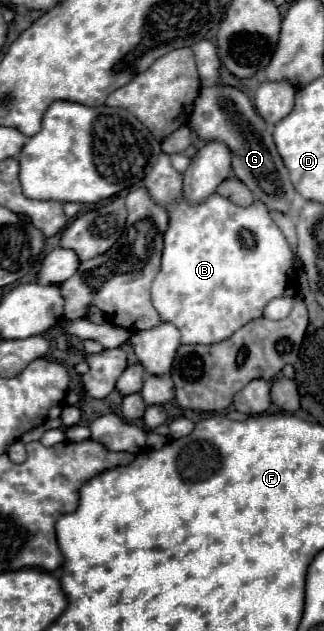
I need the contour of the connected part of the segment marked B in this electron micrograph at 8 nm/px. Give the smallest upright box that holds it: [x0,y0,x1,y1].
[144,153,298,343]

